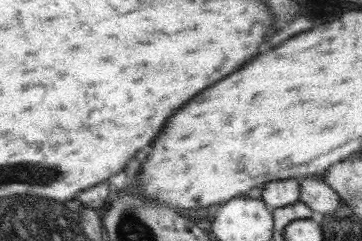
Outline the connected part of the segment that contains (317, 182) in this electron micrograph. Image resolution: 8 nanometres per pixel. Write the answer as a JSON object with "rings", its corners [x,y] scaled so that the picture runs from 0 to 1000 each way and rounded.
{"rings":[[[898,734],[840,739],[831,755],[831,834],[895,900],[920,888],[942,851],[936,801],[903,759]]]}

